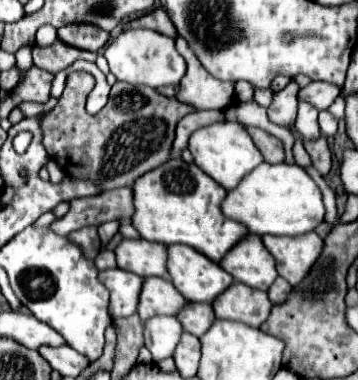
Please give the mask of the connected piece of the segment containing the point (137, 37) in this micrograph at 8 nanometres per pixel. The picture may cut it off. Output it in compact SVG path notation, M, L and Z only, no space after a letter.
M148 28L124 30L112 44L106 46L104 56L110 64L110 72L118 80L130 84L146 84L150 88L160 88L168 84L178 84L186 74L186 62L174 48L174 40Z

